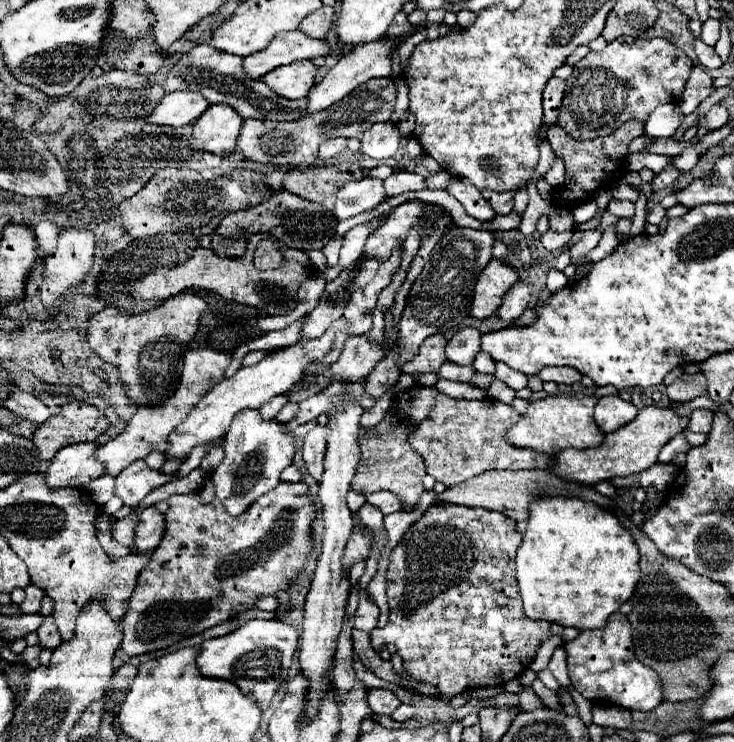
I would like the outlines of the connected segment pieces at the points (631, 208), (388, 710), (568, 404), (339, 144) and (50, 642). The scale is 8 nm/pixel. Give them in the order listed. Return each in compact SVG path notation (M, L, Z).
M611 200L607 210L611 214L615 214L617 218L631 218L633 212L635 212L635 204L633 202L627 202L627 200Z
M377 688L377 690L369 690L369 706L375 714L385 714L391 716L393 710L399 706L399 698L385 688Z
M547 396L533 400L525 414L513 424L505 440L507 444L515 444L517 448L529 448L539 454L549 454L565 450L565 448L593 448L599 446L603 440L603 432L593 422L593 404L597 402L595 396Z
M345 138L325 140L325 142L319 146L319 158L321 158L321 160L329 160L329 158L337 156L341 150L345 150L345 146L347 146L347 140L345 140Z
M45 616L41 628L37 630L37 636L39 636L39 644L41 644L43 648L51 648L51 650L57 648L57 646L63 642L61 636L59 636L57 624L55 624L55 620L53 620L51 616Z

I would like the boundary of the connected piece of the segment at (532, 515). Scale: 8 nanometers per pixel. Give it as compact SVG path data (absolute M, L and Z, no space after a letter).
M535 500L529 512L529 526L515 556L517 584L523 598L523 612L531 620L547 620L577 630L603 628L611 614L627 602L639 580L639 550L627 530L611 512L583 500Z

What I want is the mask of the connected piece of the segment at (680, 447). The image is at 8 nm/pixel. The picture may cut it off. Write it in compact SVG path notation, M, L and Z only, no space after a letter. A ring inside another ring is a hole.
M679 432L675 438L671 438L671 440L663 446L663 450L661 450L657 462L671 462L677 454L681 454L681 452L689 452L689 450L691 450L691 444L687 442L685 434Z

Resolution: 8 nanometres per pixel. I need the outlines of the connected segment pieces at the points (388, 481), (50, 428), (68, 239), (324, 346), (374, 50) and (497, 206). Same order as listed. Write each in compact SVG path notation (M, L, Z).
M413 386L409 392L403 392L397 396L393 410L387 410L383 420L373 428L373 432L367 432L365 428L359 428L359 464L357 472L351 480L351 490L359 494L371 494L379 490L389 490L403 498L405 504L415 506L419 502L419 496L423 494L423 456L417 454L409 446L409 434L431 414L435 408L435 396L437 388L425 388L425 386Z
M69 402L65 408L41 424L35 434L33 442L39 450L41 460L53 460L55 454L67 446L77 442L93 442L99 434L109 428L107 418L89 402Z
M69 228L69 230L63 230L59 234L57 248L45 260L45 282L41 286L41 300L47 306L47 310L53 308L55 300L61 298L67 292L67 288L71 288L77 282L83 282L83 278L87 276L89 268L93 266L93 254L95 254L95 238L93 238L93 232Z
M337 320L335 328L331 328L331 332L325 332L321 338L315 340L301 340L293 346L285 346L281 350L271 352L267 358L263 358L257 366L251 368L239 368L235 372L235 376L225 378L221 384L215 386L215 390L207 392L207 396L203 396L203 400L189 412L189 416L179 424L179 428L169 436L169 450L167 450L167 458L173 456L187 456L197 444L207 444L215 438L221 438L227 434L233 418L241 412L241 410L255 410L259 408L263 402L271 400L277 394L285 394L289 392L299 376L303 374L303 370L311 364L317 362L321 364L323 356L331 350L333 344L333 336L339 330L347 330L347 322L345 320Z
M383 36L375 42L359 44L349 54L343 54L335 66L329 70L329 74L319 84L315 84L311 88L311 92L307 94L307 98L309 98L307 114L315 114L323 108L329 108L331 104L339 102L343 96L347 96L351 90L355 90L359 84L363 84L371 78L389 78L391 76L391 56L397 52L397 48L403 40L405 40L405 36Z
M483 190L481 194L483 194L483 198L493 206L493 210L495 210L497 214L507 214L507 212L513 208L513 194L511 194L511 192L501 192L501 194L497 194L497 192Z

